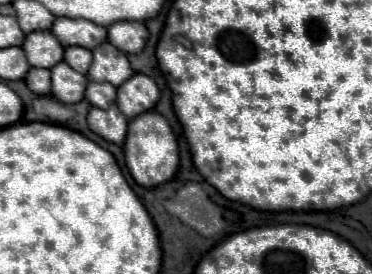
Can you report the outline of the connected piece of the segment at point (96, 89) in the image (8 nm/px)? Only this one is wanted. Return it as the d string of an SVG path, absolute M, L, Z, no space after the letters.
M88 82L86 100L96 108L108 108L116 100L116 88L108 82Z

